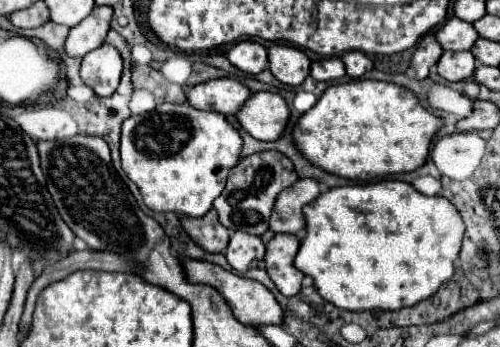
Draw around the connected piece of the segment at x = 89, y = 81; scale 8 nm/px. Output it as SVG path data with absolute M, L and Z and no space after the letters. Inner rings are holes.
M101 44L93 52L87 52L83 56L83 62L81 62L81 78L89 88L93 88L93 92L97 96L111 96L117 90L121 70L123 70L123 58L121 58L119 50L115 46L111 46L111 44Z

